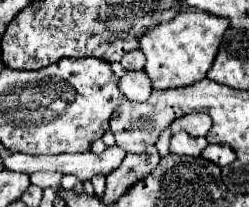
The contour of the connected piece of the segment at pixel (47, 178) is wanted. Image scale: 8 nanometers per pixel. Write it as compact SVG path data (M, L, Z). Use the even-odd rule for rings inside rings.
M32 173L30 175L30 183L38 185L42 189L46 189L46 187L60 187L62 177L64 177L64 173Z

